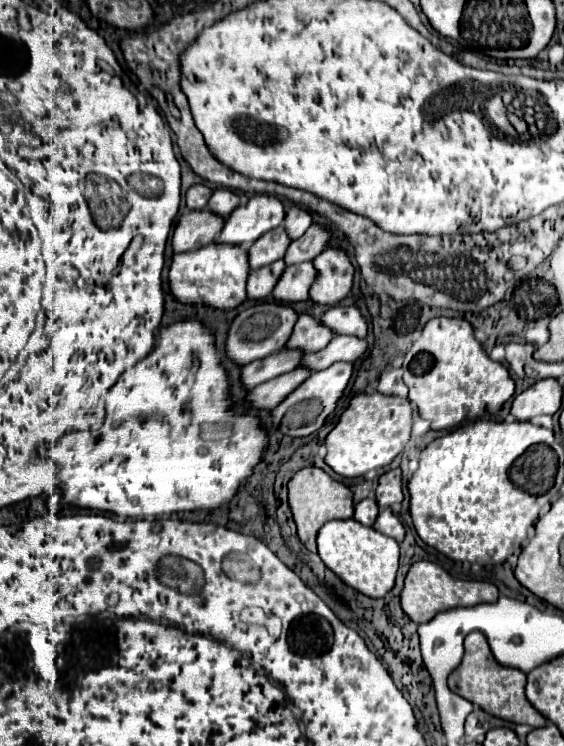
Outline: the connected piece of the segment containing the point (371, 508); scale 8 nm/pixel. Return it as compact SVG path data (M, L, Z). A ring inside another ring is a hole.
M366 498L366 500L362 500L362 502L356 504L356 508L354 508L354 520L358 520L364 526L372 526L374 520L376 520L376 516L378 516L378 512L380 512L380 508L378 508L376 500L374 498Z

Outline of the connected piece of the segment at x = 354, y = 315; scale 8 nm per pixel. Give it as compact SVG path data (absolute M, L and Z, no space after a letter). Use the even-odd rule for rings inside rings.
M352 304L352 306L332 306L324 316L322 322L332 328L336 334L352 334L358 338L364 338L368 332L366 318L362 312Z

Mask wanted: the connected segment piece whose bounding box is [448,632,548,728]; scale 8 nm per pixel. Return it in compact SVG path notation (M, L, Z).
M470 632L464 640L464 648L466 648L466 654L464 654L462 664L448 676L448 686L452 692L460 694L462 698L480 706L484 712L496 718L502 718L514 724L528 724L532 728L542 728L548 724L548 720L540 712L536 712L536 708L528 702L524 694L526 674L516 668L506 668L498 664L482 632Z

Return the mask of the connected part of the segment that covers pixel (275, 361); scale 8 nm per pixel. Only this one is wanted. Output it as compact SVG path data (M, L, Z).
M282 348L280 352L274 352L272 356L266 356L264 360L254 360L252 364L246 364L242 368L242 382L246 388L252 390L266 380L272 380L284 372L298 368L302 358L304 358L304 352Z

